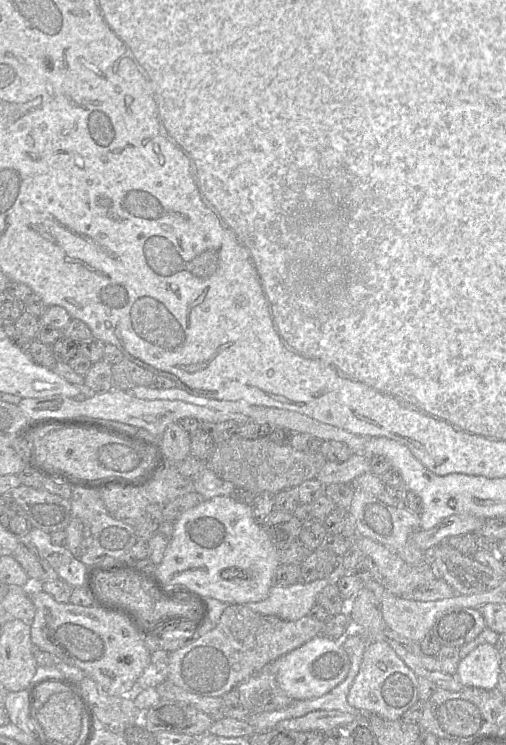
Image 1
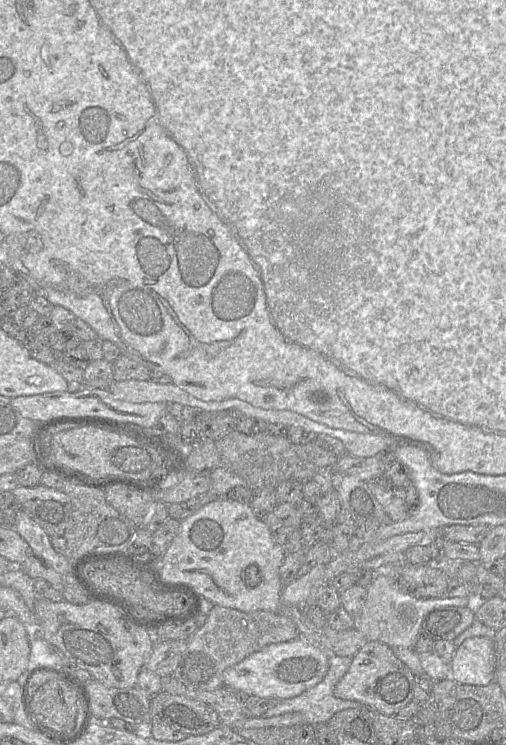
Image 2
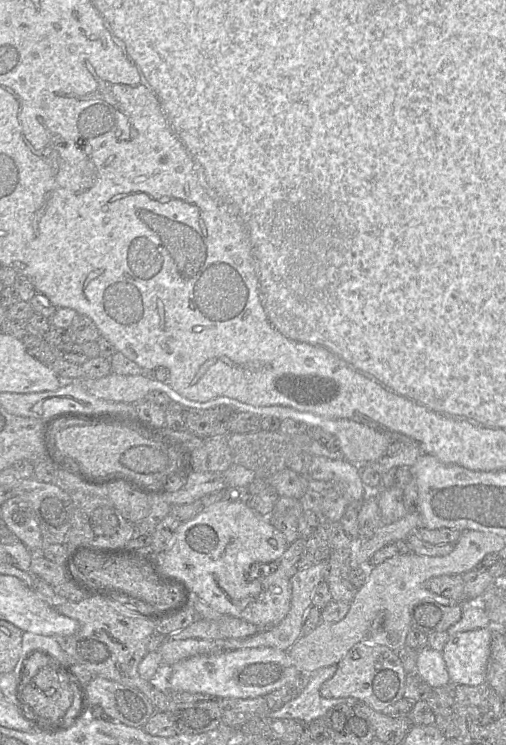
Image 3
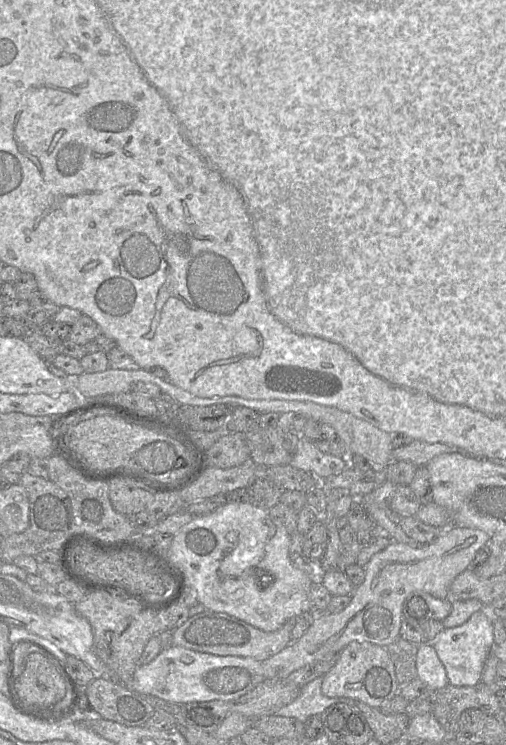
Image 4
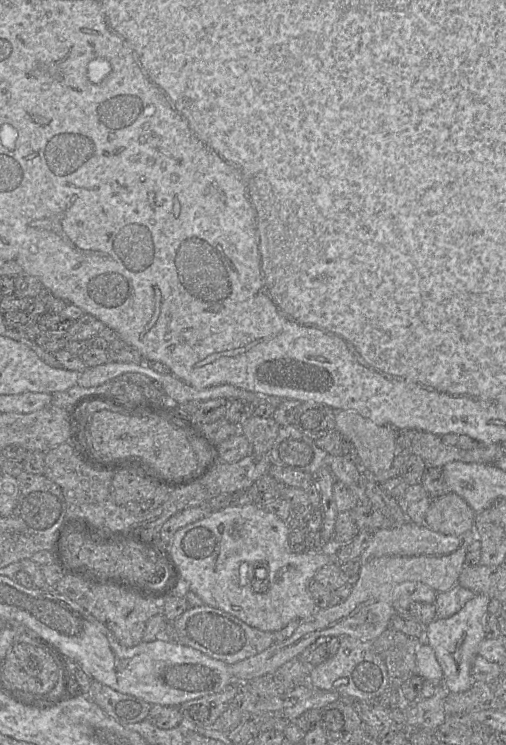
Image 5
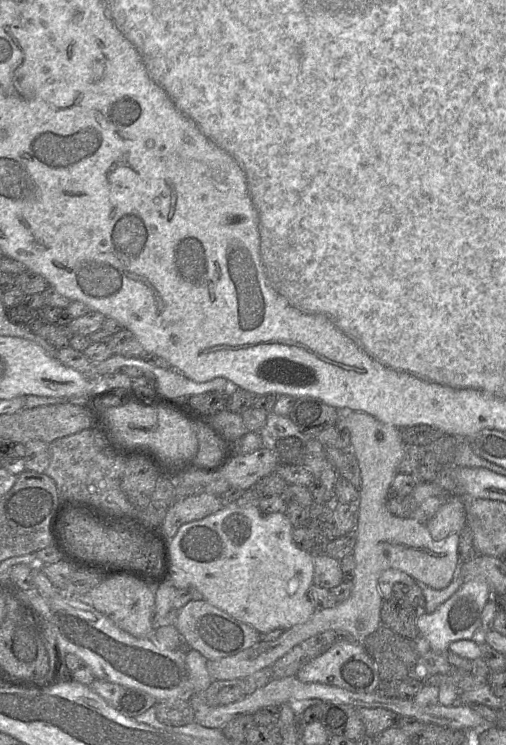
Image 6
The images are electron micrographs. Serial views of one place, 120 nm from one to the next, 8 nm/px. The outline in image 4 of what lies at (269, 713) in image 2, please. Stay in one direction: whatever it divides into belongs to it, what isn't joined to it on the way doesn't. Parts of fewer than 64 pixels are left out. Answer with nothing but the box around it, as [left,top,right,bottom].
[275,677,354,723]

